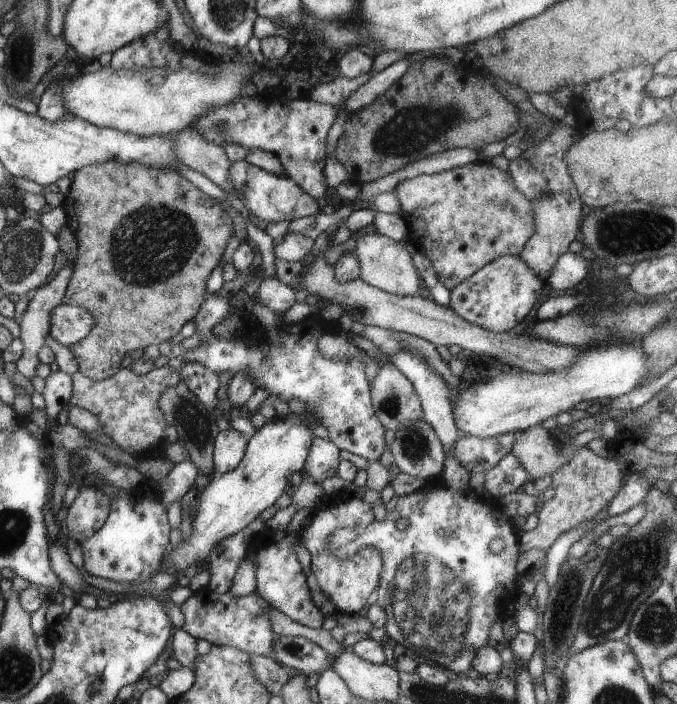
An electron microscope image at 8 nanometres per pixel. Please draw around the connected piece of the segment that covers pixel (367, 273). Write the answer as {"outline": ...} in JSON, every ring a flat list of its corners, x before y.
{"outline":[[369,233,356,241,353,252,358,258,360,268,358,277,363,282,392,295,402,297,417,295,415,292,419,288,421,277,413,266,409,253,405,251,404,242,391,240,379,233]]}

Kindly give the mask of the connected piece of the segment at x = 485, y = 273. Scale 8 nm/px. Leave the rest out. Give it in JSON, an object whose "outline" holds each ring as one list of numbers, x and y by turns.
{"outline":[[503,255,479,267,449,290,447,307,471,324,495,333,507,332,525,318,537,302,543,285,521,257]]}

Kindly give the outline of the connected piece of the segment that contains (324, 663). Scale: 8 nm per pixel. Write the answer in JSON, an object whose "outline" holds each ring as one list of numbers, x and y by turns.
{"outline":[[280,636,273,643,271,658,289,671,322,673,332,669,334,658,341,655,330,655,323,647,303,637]]}

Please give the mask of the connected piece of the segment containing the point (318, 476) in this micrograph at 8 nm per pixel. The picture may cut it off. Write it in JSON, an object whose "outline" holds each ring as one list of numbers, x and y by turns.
{"outline":[[313,437,311,439,302,472,306,472,315,483,328,479,336,474,339,449,327,438]]}

